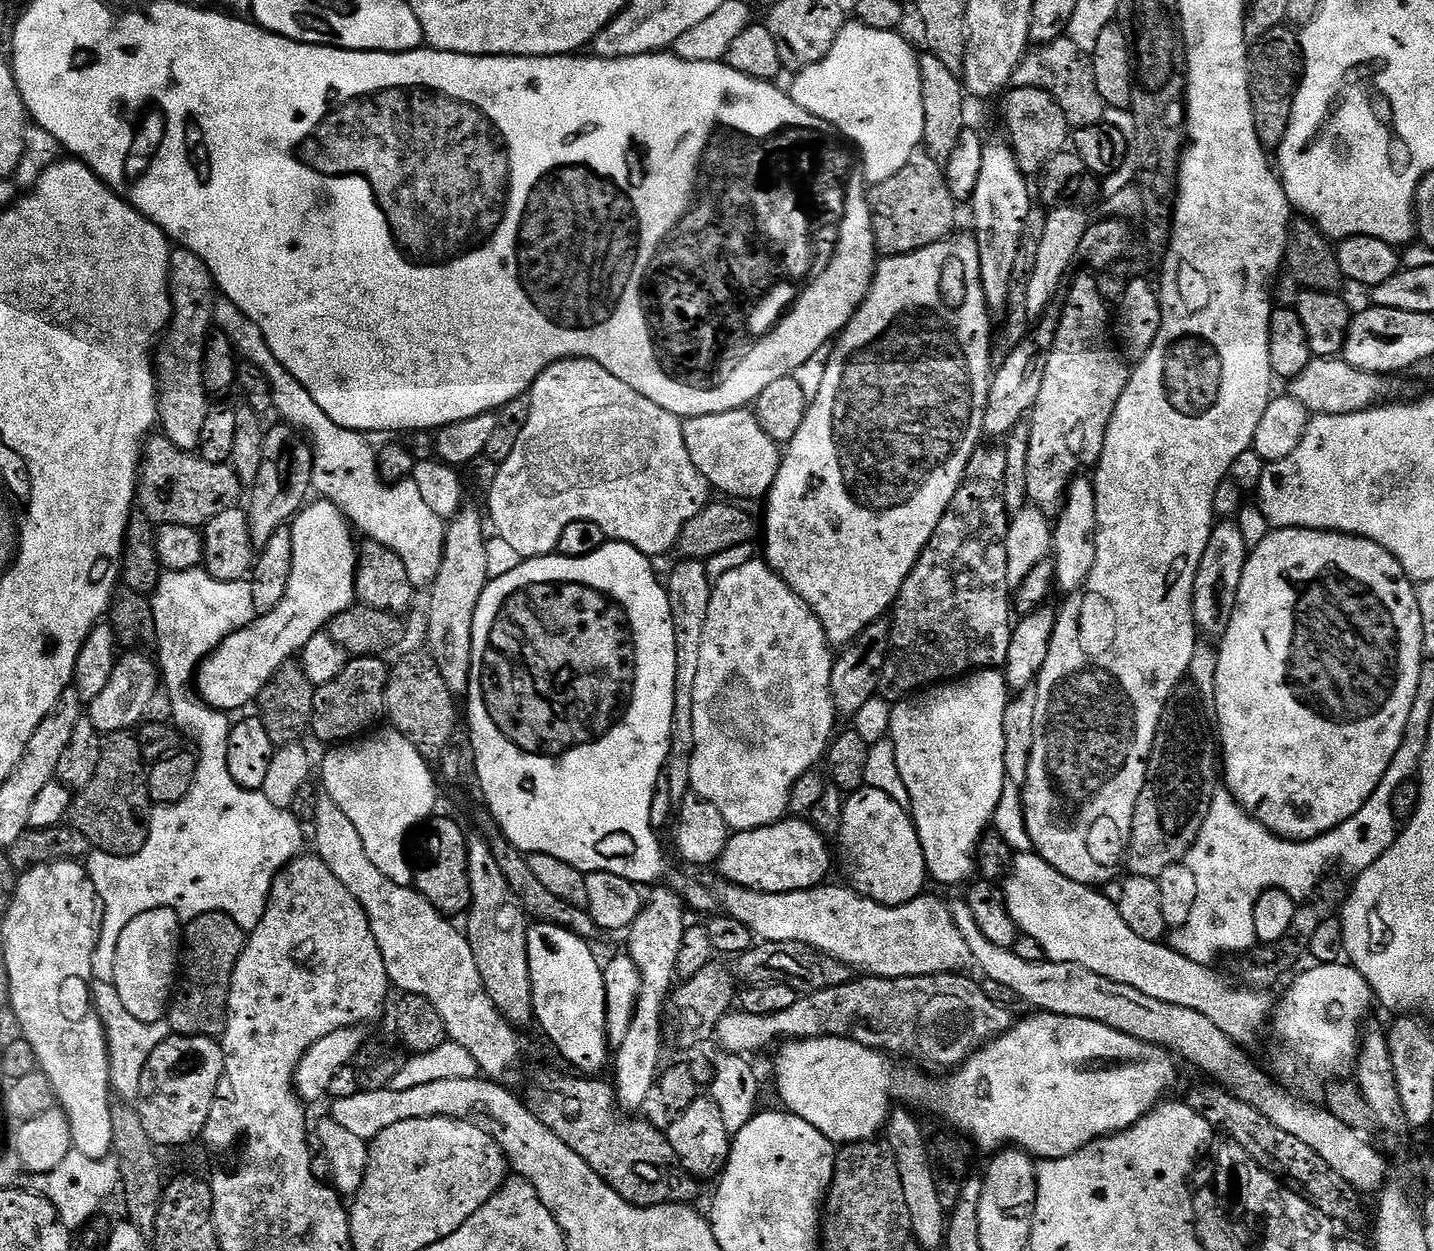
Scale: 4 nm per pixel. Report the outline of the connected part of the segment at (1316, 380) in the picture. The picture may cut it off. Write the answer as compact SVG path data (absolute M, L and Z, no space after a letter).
M1318 356L1312 359L1310 366L1290 382L1290 394L1310 414L1318 416L1341 416L1365 412L1387 401L1392 392L1392 384L1387 375L1367 372L1350 366L1343 358Z

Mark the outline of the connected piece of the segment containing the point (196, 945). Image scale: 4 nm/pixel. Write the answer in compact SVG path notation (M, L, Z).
M221 912L202 914L183 925L178 983L166 1013L168 1027L175 1035L223 1037L228 1021L230 982L245 943L245 929Z

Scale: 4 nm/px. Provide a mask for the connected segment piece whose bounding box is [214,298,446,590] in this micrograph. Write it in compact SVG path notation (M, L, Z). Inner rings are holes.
M220 298L214 304L214 324L219 331L225 332L230 338L230 342L235 344L236 351L247 363L258 366L262 374L270 382L272 391L272 407L275 415L280 415L279 419L287 425L292 425L297 430L303 430L307 439L310 441L312 450L312 483L311 491L317 497L328 500L331 504L338 505L344 511L345 516L357 529L365 532L365 537L371 541L386 546L406 566L406 574L410 574L410 582L413 589L427 589L435 580L440 563L444 557L444 533L446 531L446 522L434 510L430 510L430 505L422 499L422 493L418 486L414 486L411 478L407 480L397 480L389 482L381 480L380 471L376 465L376 448L368 445L369 437L363 432L355 432L349 428L338 426L324 411L310 398L310 394L292 377L286 369L274 358L270 346L264 340L262 330L238 310L230 301Z

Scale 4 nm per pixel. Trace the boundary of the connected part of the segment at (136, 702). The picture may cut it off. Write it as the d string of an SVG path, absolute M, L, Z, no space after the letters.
M132 650L121 655L112 666L112 673L98 698L90 701L86 708L86 718L102 734L110 732L126 732L135 729L145 719L148 707L156 696L156 688L161 687L162 677L158 664L140 650Z

